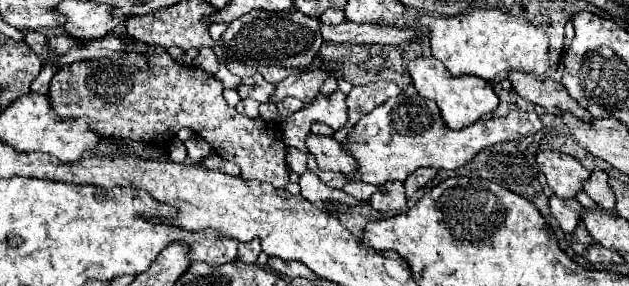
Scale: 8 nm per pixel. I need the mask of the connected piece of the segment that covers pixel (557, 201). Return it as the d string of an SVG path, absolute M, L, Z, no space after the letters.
M550 196L550 212L564 232L572 232L580 220L582 206L574 198L558 198Z

